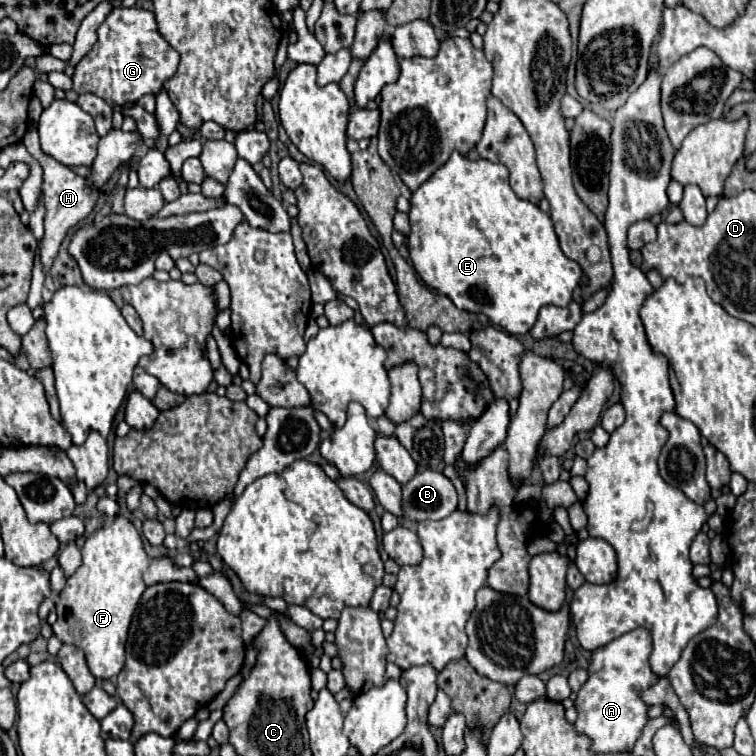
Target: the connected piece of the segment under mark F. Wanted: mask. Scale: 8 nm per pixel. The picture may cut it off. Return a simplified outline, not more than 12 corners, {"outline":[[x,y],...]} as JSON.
{"outline":[[117,516],[85,540],[53,632],[89,672],[123,670],[151,558]]}

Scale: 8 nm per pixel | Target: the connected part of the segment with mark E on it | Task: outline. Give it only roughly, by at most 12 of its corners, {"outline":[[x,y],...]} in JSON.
{"outline":[[503,164],[411,194],[423,282],[509,334],[583,276]]}

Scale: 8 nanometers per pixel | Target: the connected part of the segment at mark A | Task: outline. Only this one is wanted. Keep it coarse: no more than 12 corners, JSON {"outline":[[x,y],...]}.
{"outline":[[651,634],[593,652],[575,728],[593,752],[631,750],[647,724],[639,692]]}

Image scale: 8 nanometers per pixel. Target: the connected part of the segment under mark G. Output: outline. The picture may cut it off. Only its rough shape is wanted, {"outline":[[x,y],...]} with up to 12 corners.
{"outline":[[113,8],[73,90],[123,106],[179,64],[155,16]]}

